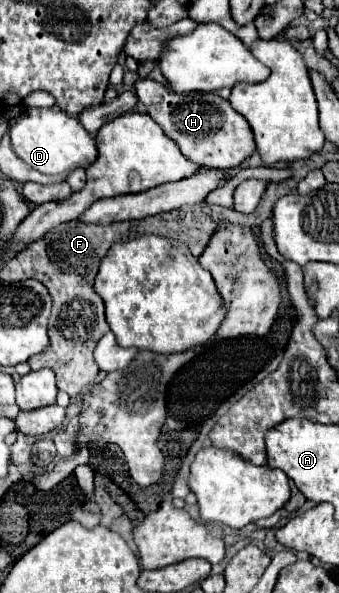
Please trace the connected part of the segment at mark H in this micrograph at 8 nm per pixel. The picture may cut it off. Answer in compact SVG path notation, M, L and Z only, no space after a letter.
M139 78L133 86L141 104L147 106L149 116L159 126L163 126L165 134L169 134L171 140L179 144L181 152L189 160L201 166L227 170L227 168L239 166L243 160L247 160L255 152L251 126L219 94L207 94L207 92L179 94L151 78Z

